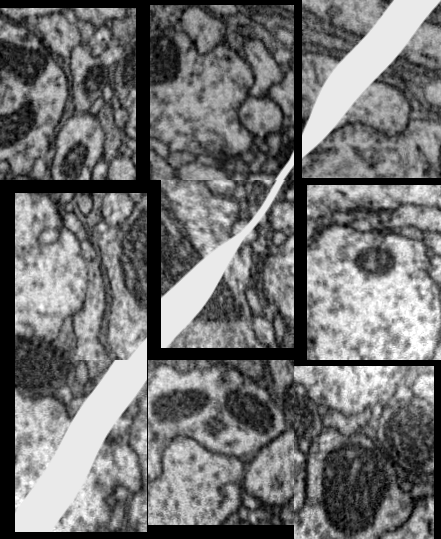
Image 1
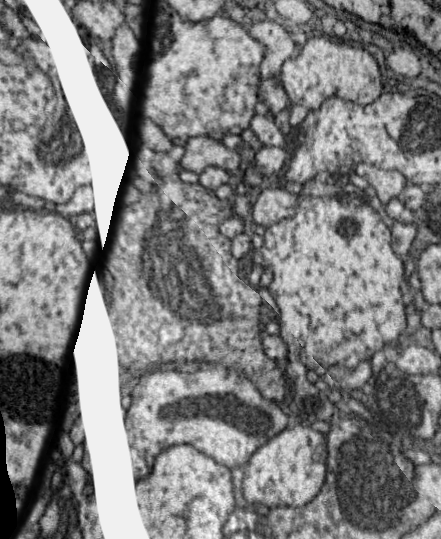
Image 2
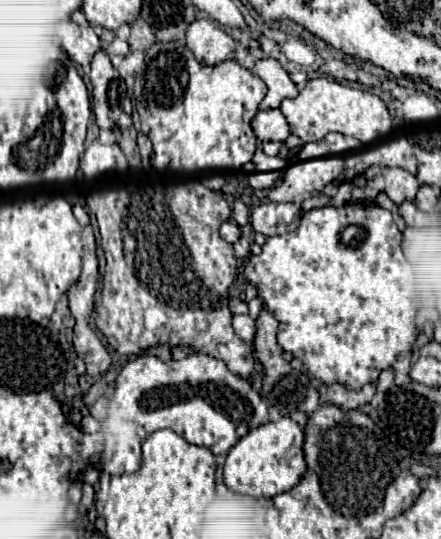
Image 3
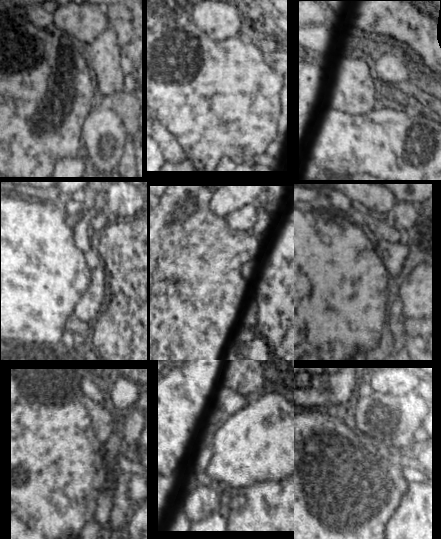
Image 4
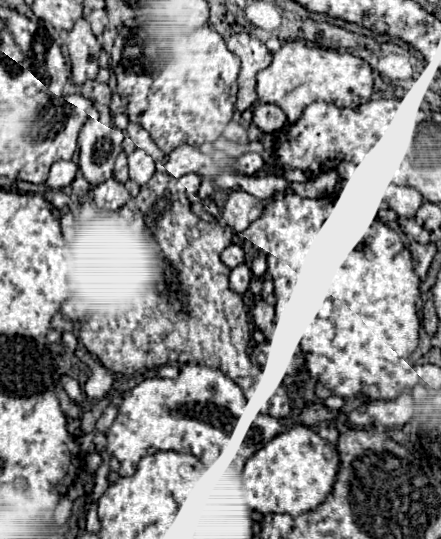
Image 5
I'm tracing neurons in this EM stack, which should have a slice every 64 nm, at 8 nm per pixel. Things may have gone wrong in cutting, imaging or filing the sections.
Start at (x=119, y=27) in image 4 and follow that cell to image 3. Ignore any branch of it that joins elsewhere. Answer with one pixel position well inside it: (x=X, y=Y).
(x=118, y=51)

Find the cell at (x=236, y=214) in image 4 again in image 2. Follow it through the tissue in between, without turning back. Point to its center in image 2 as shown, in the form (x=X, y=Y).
(x=214, y=177)

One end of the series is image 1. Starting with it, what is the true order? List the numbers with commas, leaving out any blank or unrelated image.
1, 3, 2, 5, 4

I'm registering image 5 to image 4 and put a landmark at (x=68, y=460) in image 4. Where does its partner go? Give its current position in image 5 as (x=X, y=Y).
(x=40, y=446)

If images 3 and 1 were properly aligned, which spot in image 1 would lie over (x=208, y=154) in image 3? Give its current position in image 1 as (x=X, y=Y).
(x=198, y=131)

